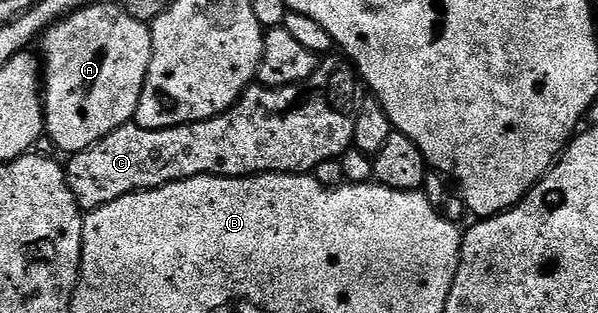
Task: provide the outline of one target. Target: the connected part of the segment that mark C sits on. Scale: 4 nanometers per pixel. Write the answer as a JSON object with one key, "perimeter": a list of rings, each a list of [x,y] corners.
{"perimeter":[[[323,57],[312,77],[295,86],[272,88],[251,84],[230,109],[203,122],[189,122],[163,130],[145,130],[136,124],[116,128],[79,154],[69,155],[70,163],[67,161],[64,169],[75,200],[83,211],[89,212],[137,190],[151,190],[201,174],[218,174],[221,178],[240,178],[255,174],[304,174],[314,171],[324,161],[341,159],[351,149],[354,141],[360,79],[345,57],[334,57]]]}

